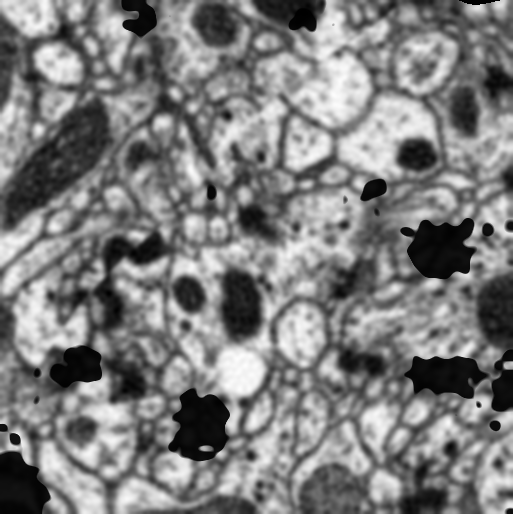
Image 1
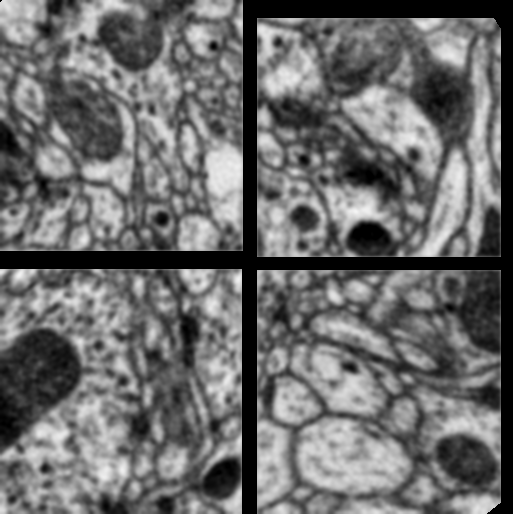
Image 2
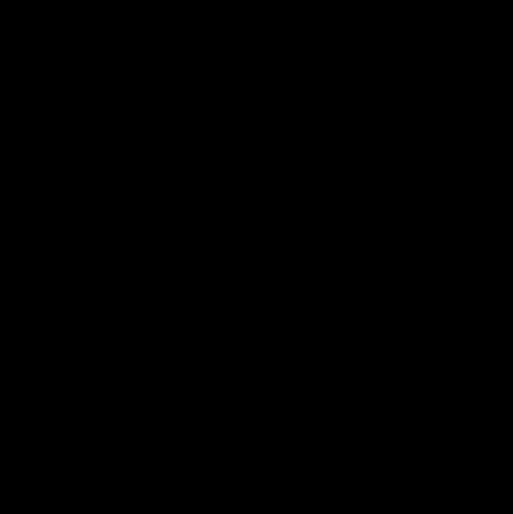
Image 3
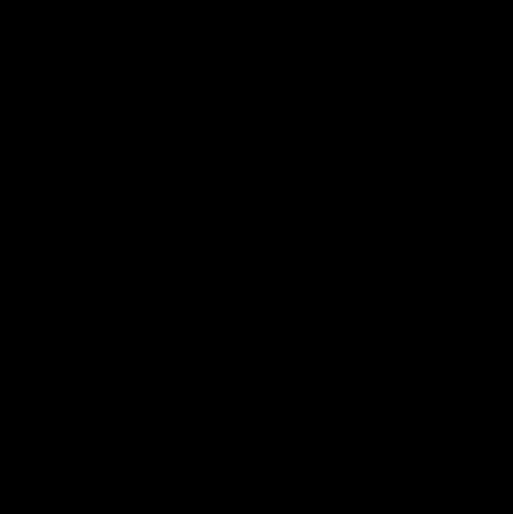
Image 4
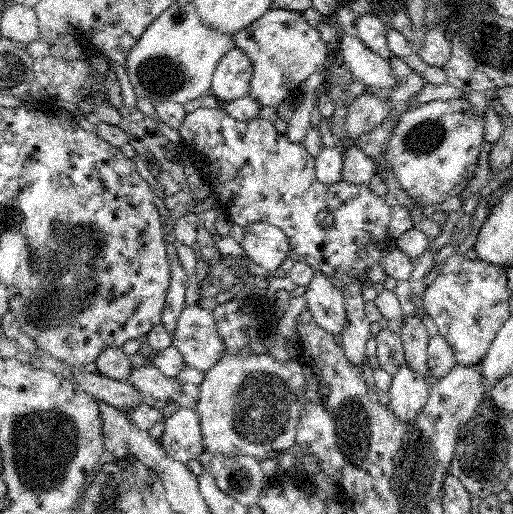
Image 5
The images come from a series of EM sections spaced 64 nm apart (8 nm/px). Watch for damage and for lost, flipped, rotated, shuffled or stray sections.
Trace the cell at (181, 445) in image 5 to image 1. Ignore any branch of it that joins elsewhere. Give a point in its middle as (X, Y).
(386, 489)

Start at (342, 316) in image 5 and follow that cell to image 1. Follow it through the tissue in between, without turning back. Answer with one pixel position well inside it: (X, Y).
(259, 413)

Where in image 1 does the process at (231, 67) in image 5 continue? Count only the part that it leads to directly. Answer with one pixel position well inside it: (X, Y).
(307, 145)

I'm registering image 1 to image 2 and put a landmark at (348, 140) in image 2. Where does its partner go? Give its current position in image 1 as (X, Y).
(103, 331)

